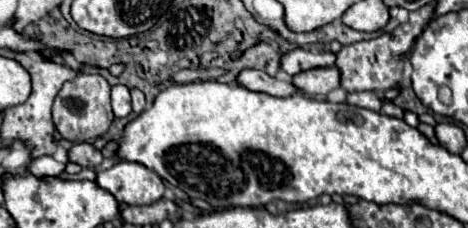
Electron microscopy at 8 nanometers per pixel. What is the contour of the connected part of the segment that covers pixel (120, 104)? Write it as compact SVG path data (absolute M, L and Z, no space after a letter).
M113 86L111 106L117 118L125 118L131 114L131 92L127 86Z

